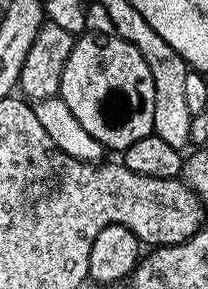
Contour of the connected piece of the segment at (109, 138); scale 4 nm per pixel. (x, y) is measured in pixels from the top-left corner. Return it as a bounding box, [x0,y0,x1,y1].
[59,32,155,150]

